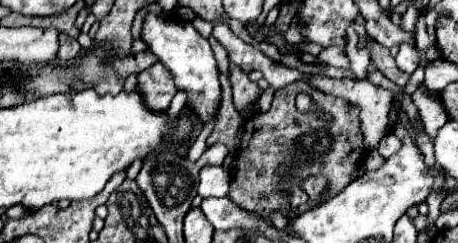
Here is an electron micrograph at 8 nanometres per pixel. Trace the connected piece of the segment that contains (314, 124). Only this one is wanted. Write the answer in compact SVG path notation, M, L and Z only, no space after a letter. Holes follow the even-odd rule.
M297 80L281 90L275 92L273 96L273 104L267 112L253 112L245 124L243 124L243 136L241 136L241 148L237 152L237 174L233 172L231 178L231 190L229 190L229 198L233 198L235 204L239 204L245 210L251 210L255 214L259 214L265 220L269 218L269 210L281 210L285 216L291 208L297 208L305 202L309 202L309 196L299 188L299 180L311 176L325 176L329 180L327 190L323 192L323 200L333 198L337 192L341 192L349 182L351 176L355 172L355 168L359 166L359 156L367 154L367 146L365 146L365 138L361 132L361 122L359 122L359 108L351 102L345 102L341 98L323 94L319 90L315 90L309 82L305 80ZM297 94L309 94L311 100L315 102L317 108L321 108L323 112L331 114L333 120L325 120L323 116L319 116L317 112L299 112L295 106L295 98Z

